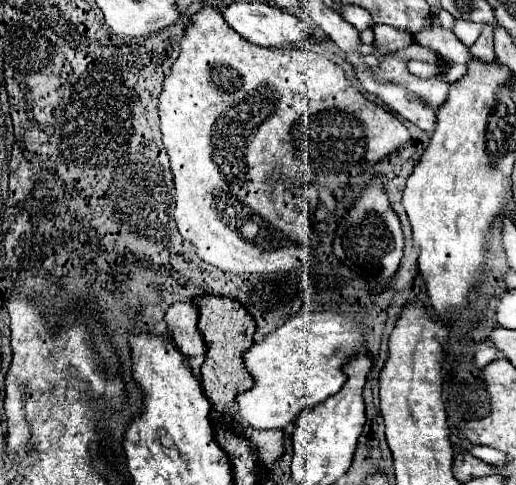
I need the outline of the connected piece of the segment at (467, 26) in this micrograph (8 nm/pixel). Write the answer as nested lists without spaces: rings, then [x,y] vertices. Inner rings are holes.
[[[456,20],[454,25],[454,33],[458,35],[458,39],[470,48],[478,39],[482,32],[482,24],[474,23],[468,20]]]

